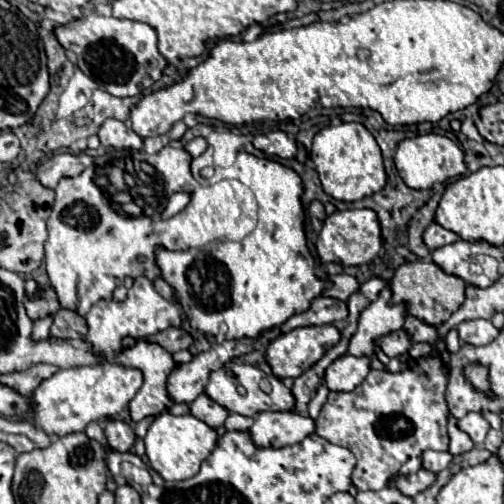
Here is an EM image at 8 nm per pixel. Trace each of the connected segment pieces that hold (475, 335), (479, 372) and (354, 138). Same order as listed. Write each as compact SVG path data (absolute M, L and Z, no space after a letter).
M468 320L468 322L460 322L458 324L458 336L462 342L472 344L472 346L484 346L490 344L496 336L498 330L492 326L490 320Z
M466 366L464 374L468 374L468 382L472 382L476 390L488 390L488 370L484 370L484 366Z
M341 122L337 126L329 125L320 130L314 136L310 158L316 164L316 172L320 176L324 192L336 200L356 202L380 192L386 184L380 146L361 123Z

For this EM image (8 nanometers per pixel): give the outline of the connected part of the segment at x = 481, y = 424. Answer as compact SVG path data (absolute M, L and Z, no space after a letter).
M470 412L466 414L462 420L458 420L458 428L464 430L474 444L484 444L484 438L490 430L490 424L484 420L482 414L476 414L476 412Z

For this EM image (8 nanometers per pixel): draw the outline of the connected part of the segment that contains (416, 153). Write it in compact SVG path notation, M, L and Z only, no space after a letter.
M426 134L426 136L402 140L398 144L394 162L400 178L406 182L408 188L414 188L414 190L428 190L436 182L446 182L448 178L456 178L468 172L464 164L464 154L458 148L458 144L448 136L440 136L440 134Z

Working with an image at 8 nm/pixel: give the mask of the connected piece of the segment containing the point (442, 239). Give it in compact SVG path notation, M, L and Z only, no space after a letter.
M432 222L426 230L424 230L424 244L430 248L430 250L436 250L440 246L446 246L446 244L452 244L456 242L458 236L446 228L442 228L440 224Z

